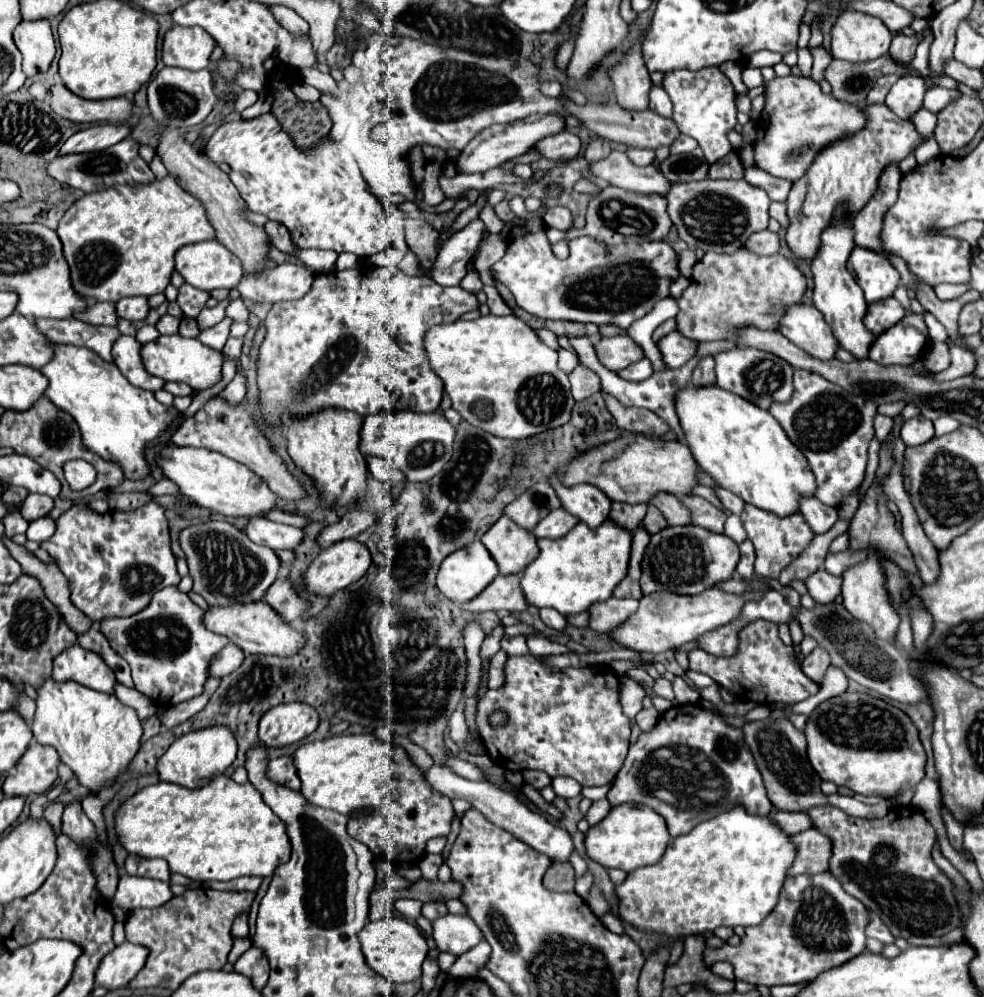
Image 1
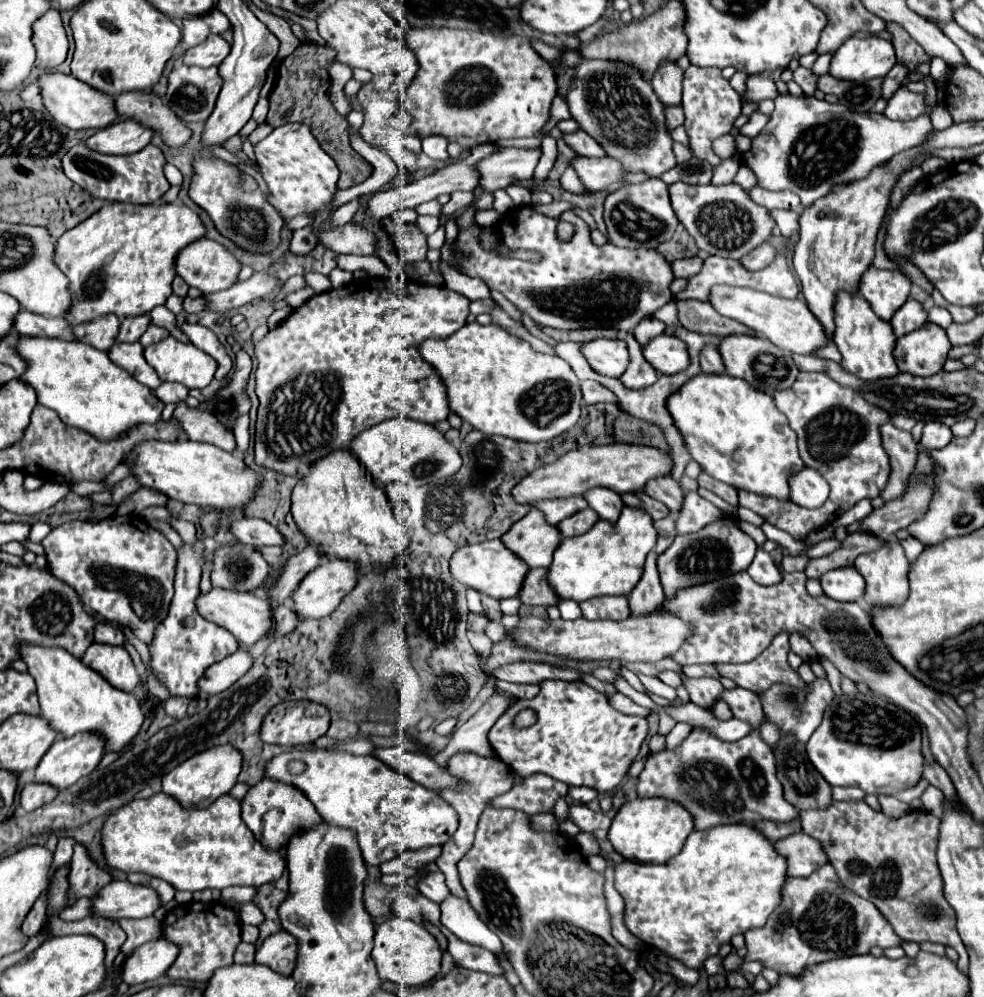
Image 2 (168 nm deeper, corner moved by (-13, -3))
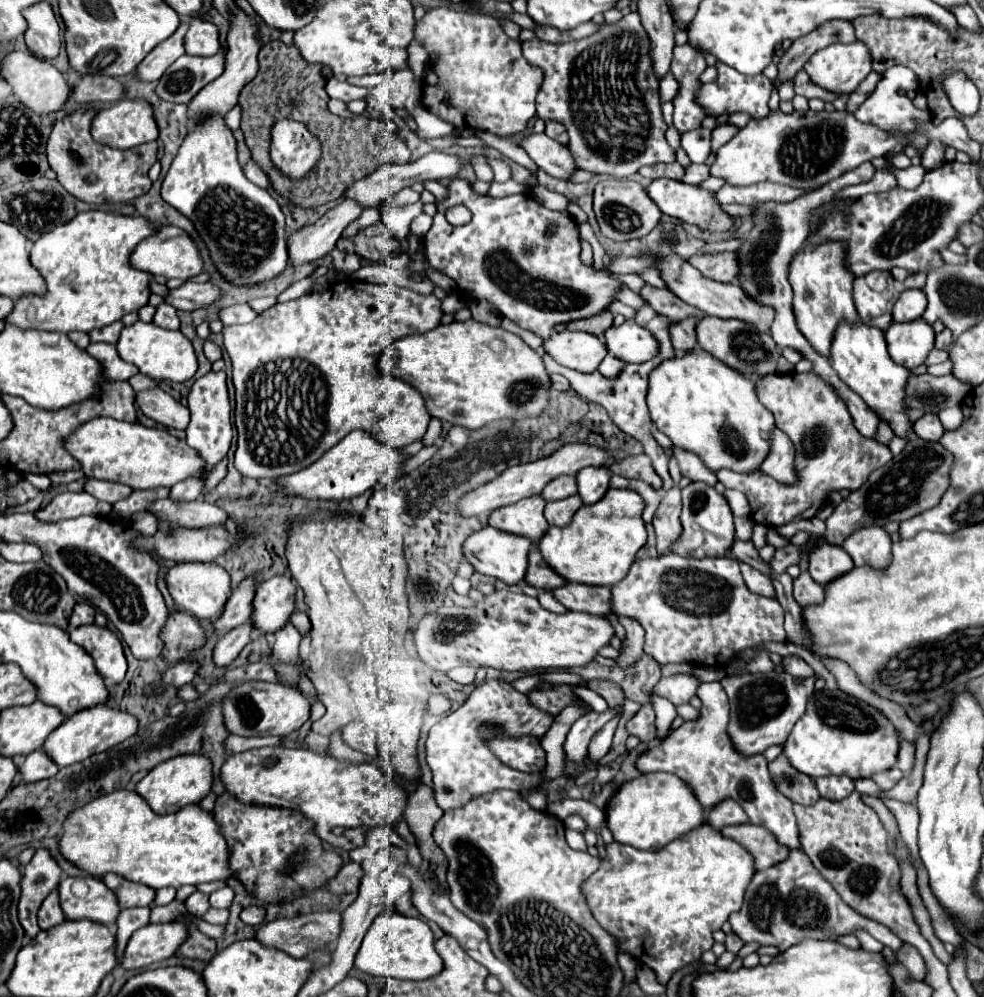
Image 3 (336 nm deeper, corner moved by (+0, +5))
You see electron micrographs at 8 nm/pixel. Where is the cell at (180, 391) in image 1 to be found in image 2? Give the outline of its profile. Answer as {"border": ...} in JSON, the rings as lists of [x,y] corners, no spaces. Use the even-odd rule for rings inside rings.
{"border":[[[162,383],[158,389],[152,391],[164,405],[168,403],[180,403],[188,397],[188,389],[184,385],[172,385],[172,383]]]}

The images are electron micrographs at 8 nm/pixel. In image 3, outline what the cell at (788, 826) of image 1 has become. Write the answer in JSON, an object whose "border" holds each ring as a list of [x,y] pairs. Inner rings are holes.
{"border":[[[727,799],[727,801],[719,803],[713,811],[709,811],[707,821],[709,821],[709,825],[713,825],[717,829],[723,829],[727,825],[743,825],[743,823],[749,821],[749,817],[743,813],[741,805]]]}

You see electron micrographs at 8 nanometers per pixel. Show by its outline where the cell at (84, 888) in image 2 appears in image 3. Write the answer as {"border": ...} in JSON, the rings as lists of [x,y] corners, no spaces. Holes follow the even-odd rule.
{"border":[[[55,889],[51,895],[47,895],[47,899],[43,901],[43,905],[39,909],[39,927],[51,929],[53,925],[59,925],[63,921],[65,921],[65,915],[63,915],[63,909],[61,909],[59,891]]]}

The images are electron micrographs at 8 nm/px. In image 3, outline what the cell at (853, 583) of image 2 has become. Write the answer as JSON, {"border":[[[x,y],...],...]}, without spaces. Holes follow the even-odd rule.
{"border":[[[823,543],[809,555],[809,575],[823,587],[843,577],[851,569],[853,569],[851,557],[837,545]]]}

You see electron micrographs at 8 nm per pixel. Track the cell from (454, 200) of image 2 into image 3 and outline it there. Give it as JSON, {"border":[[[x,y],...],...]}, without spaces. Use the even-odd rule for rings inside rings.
{"border":[[[417,201],[413,205],[407,207],[399,207],[395,203],[391,205],[381,205],[381,213],[383,213],[383,223],[393,231],[393,235],[401,241],[403,251],[407,251],[407,233],[409,233],[409,223],[423,213],[423,203]]]}

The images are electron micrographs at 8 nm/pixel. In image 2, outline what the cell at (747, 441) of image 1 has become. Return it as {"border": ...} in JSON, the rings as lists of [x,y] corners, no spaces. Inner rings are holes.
{"border":[[[698,373],[692,381],[688,381],[688,385],[684,385],[684,389],[680,389],[680,393],[672,393],[672,397],[668,397],[668,411],[684,437],[688,453],[710,477],[758,495],[788,499],[790,487],[786,479],[790,473],[800,471],[804,463],[798,455],[796,433],[790,429],[788,419],[776,409],[772,395],[760,393],[744,379],[730,377],[728,373]]]}

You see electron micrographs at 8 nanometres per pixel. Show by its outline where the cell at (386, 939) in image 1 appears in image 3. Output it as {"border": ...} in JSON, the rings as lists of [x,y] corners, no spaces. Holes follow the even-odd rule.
{"border":[[[383,911],[375,917],[369,931],[363,937],[361,949],[355,957],[355,967],[373,977],[393,977],[421,981],[437,975],[443,967],[439,953],[435,951],[435,937],[423,919],[405,917],[397,911]]]}

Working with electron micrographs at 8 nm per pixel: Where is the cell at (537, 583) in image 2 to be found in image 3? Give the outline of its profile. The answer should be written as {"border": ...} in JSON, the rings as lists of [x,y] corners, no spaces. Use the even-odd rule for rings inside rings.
{"border":[[[533,547],[529,553],[529,565],[527,565],[527,575],[525,575],[525,585],[537,587],[537,589],[557,589],[566,584],[565,579],[561,579],[557,573],[551,573],[547,569],[547,563],[543,561],[539,547]]]}

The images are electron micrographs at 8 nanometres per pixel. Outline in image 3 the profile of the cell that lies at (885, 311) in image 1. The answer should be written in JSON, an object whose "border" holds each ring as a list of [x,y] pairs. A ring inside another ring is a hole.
{"border":[[[907,289],[899,295],[895,307],[893,307],[893,321],[903,323],[903,321],[915,321],[923,315],[927,305],[927,297],[919,289]]]}

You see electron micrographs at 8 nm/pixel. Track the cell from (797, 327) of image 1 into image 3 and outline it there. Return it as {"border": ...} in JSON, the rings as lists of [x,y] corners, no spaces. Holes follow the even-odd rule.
{"border":[[[669,255],[669,257],[661,257],[661,263],[657,265],[657,269],[661,271],[667,289],[671,289],[677,297],[681,297],[685,303],[701,309],[707,315],[715,315],[715,317],[723,317],[723,319],[739,319],[745,323],[755,325],[761,333],[769,333],[769,327],[773,323],[775,317],[775,309],[755,301],[747,295],[747,291],[739,285],[739,283],[721,283],[721,281],[713,281],[709,277],[705,277],[703,273],[699,273],[699,269],[695,269],[693,265],[689,265],[685,259],[681,259],[679,255]]]}

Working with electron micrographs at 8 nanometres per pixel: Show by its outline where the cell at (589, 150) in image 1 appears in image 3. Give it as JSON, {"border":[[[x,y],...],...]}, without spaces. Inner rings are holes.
{"border":[[[545,121],[545,135],[549,135],[551,139],[567,145],[569,143],[569,135],[567,135],[567,129],[557,123],[557,121]]]}

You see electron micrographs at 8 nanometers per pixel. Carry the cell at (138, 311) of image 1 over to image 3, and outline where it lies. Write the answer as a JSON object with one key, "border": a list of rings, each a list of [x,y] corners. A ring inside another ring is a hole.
{"border":[[[115,321],[113,325],[107,325],[105,329],[95,329],[89,333],[91,341],[105,341],[105,343],[115,343],[119,339],[119,333],[123,329],[123,323],[121,321]]]}

